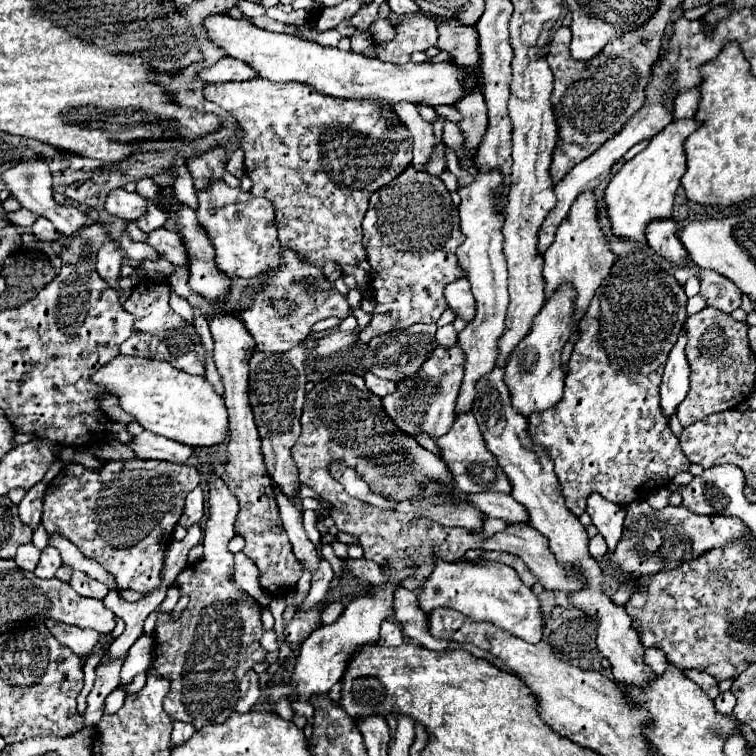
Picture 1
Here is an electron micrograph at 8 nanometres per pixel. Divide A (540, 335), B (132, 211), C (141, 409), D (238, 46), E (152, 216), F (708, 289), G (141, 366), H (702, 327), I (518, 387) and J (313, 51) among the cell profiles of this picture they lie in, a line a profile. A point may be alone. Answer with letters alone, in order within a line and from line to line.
A I
B
C G
D J
E
F
H

